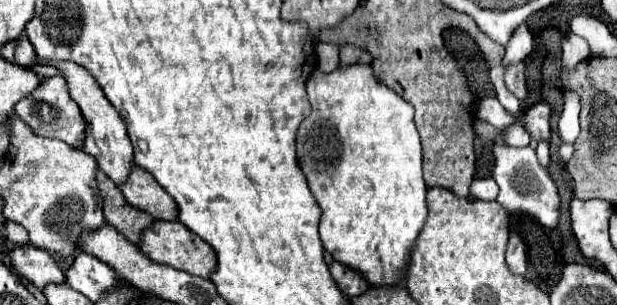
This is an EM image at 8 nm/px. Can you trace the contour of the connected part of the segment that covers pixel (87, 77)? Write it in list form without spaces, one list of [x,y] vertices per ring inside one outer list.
[[[55,60],[47,62],[47,64],[53,64],[63,72],[63,76],[67,80],[67,86],[69,86],[69,92],[71,92],[71,98],[79,104],[79,108],[85,116],[87,128],[85,128],[85,146],[83,146],[83,150],[87,154],[95,156],[95,160],[99,162],[99,168],[117,186],[125,184],[129,174],[135,168],[135,160],[133,160],[133,144],[131,144],[131,138],[127,134],[123,118],[111,106],[111,102],[103,96],[103,90],[99,88],[99,84],[95,84],[95,80],[91,80],[91,74],[85,72],[85,68],[79,68],[77,64],[71,64],[71,62],[55,62]]]

